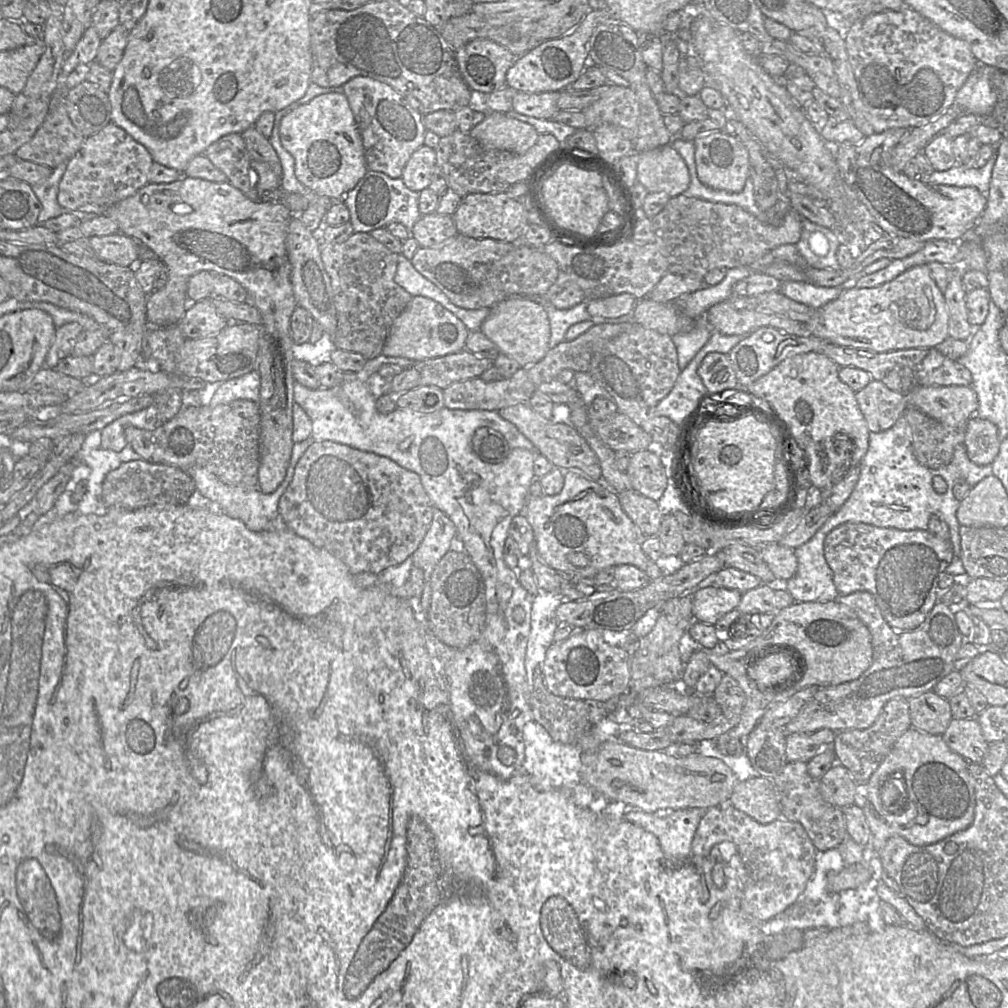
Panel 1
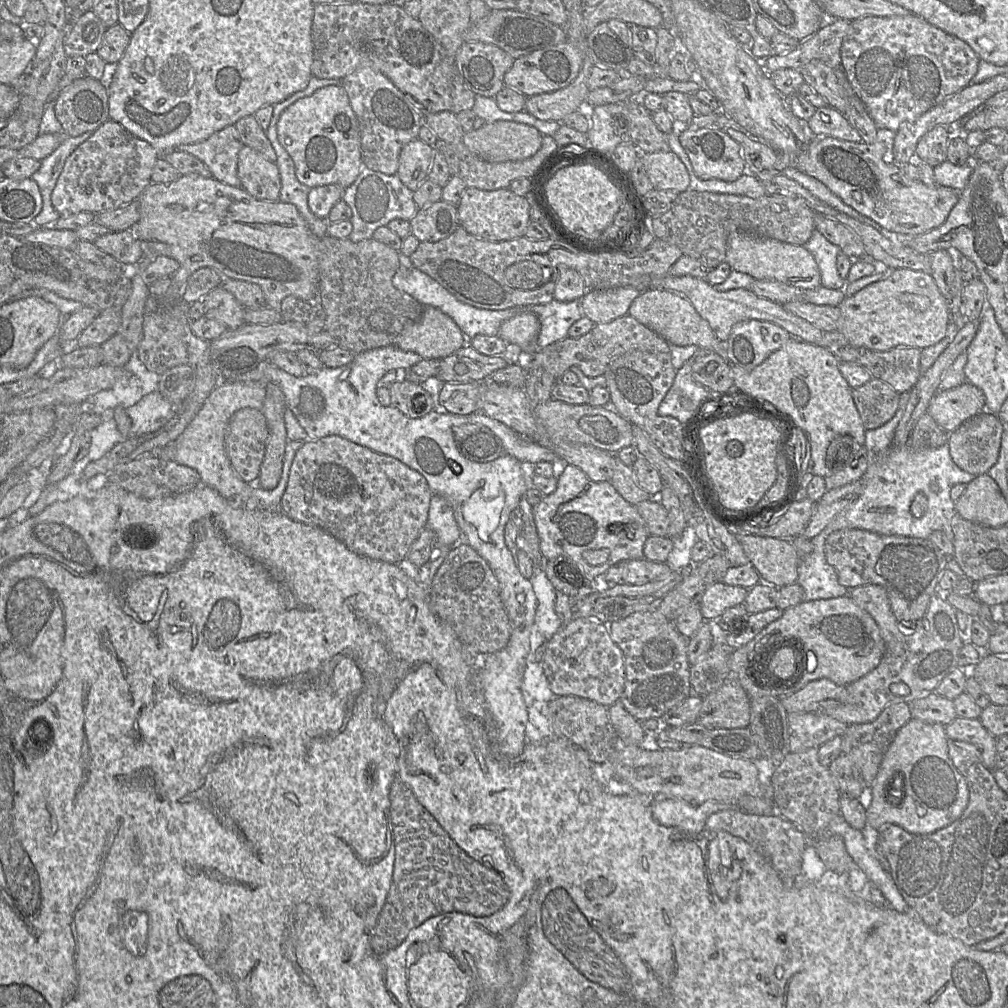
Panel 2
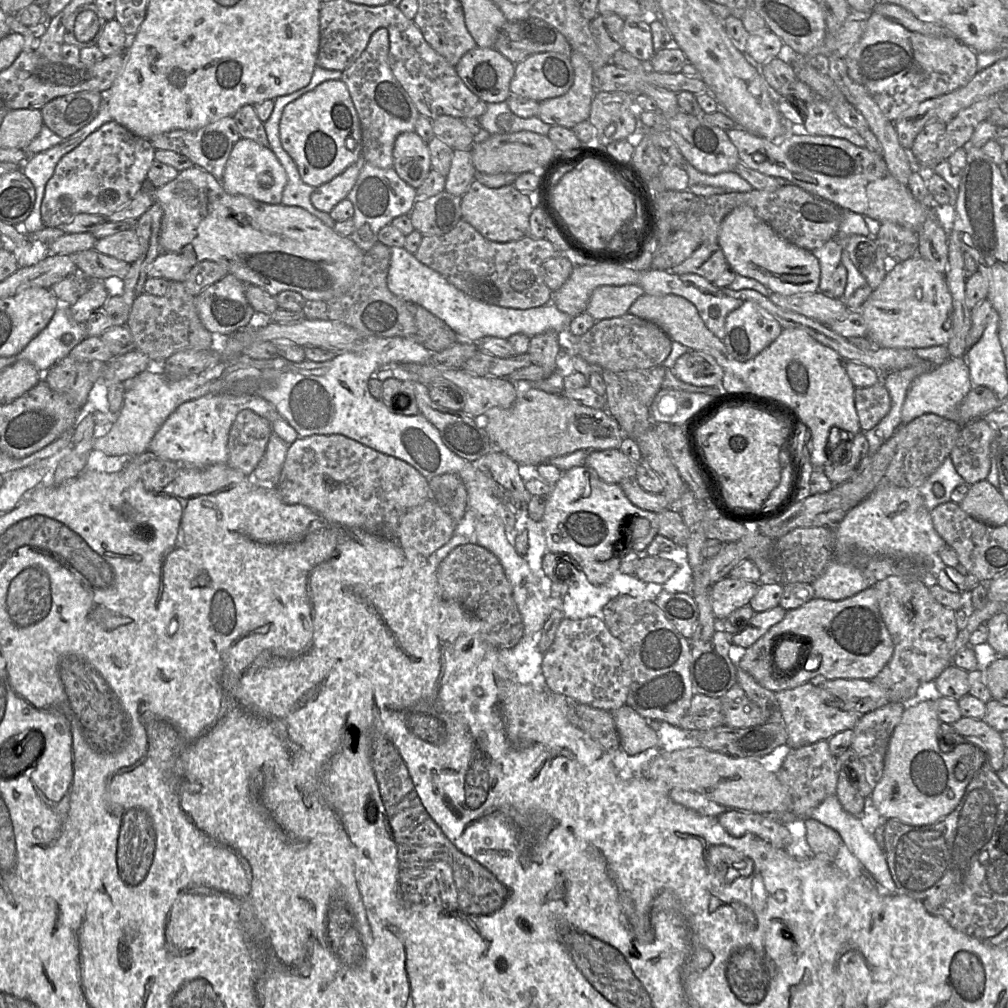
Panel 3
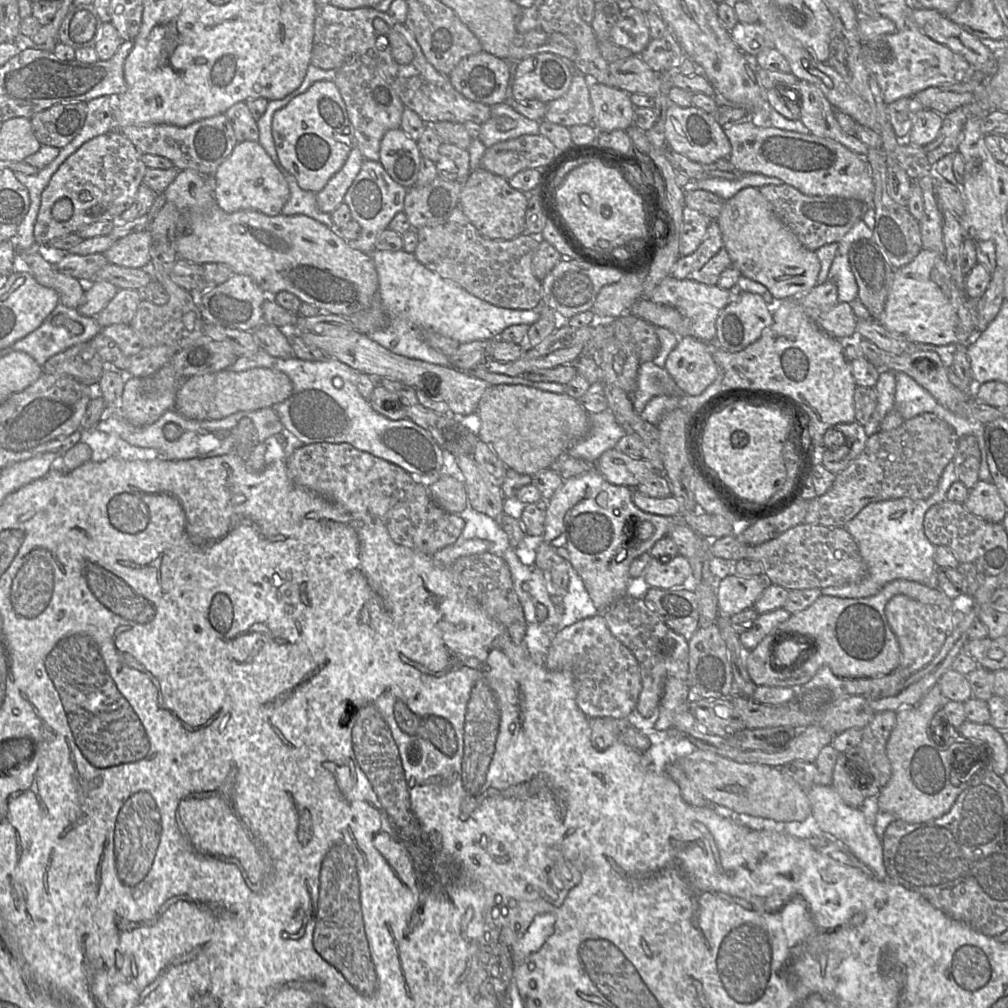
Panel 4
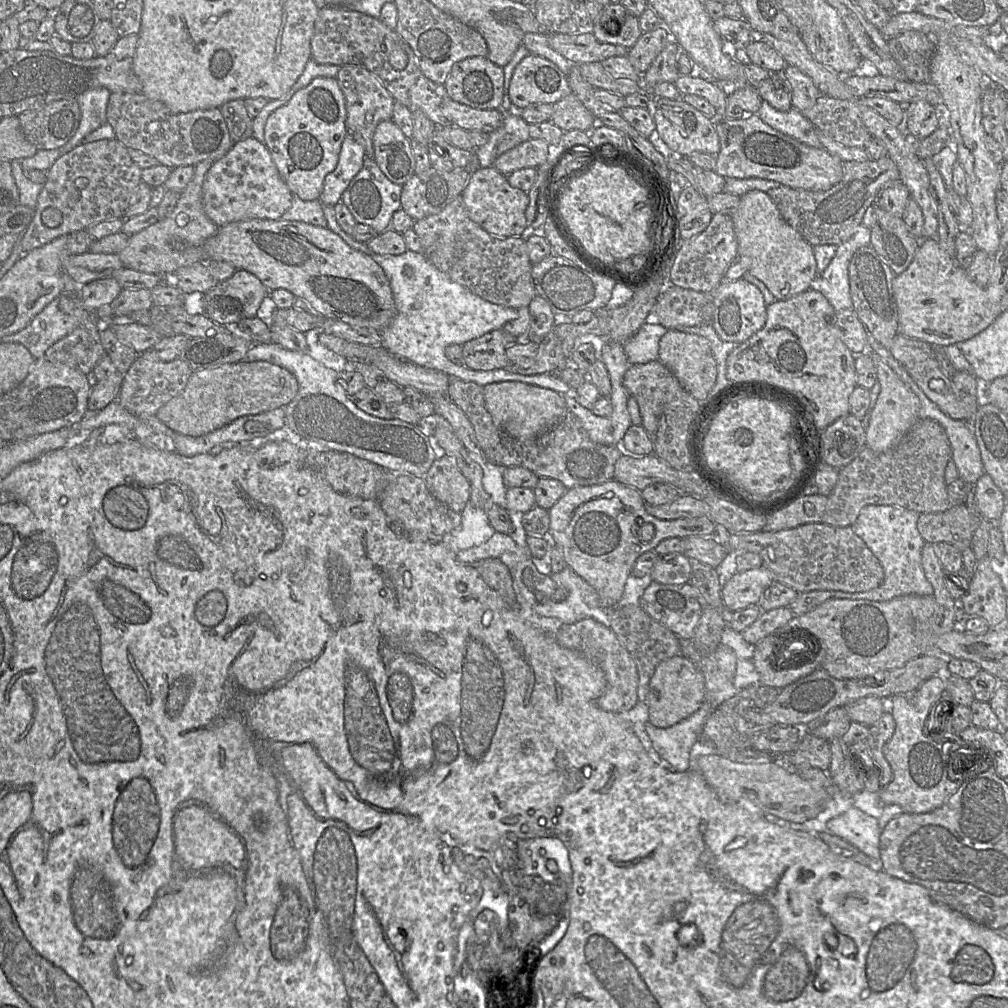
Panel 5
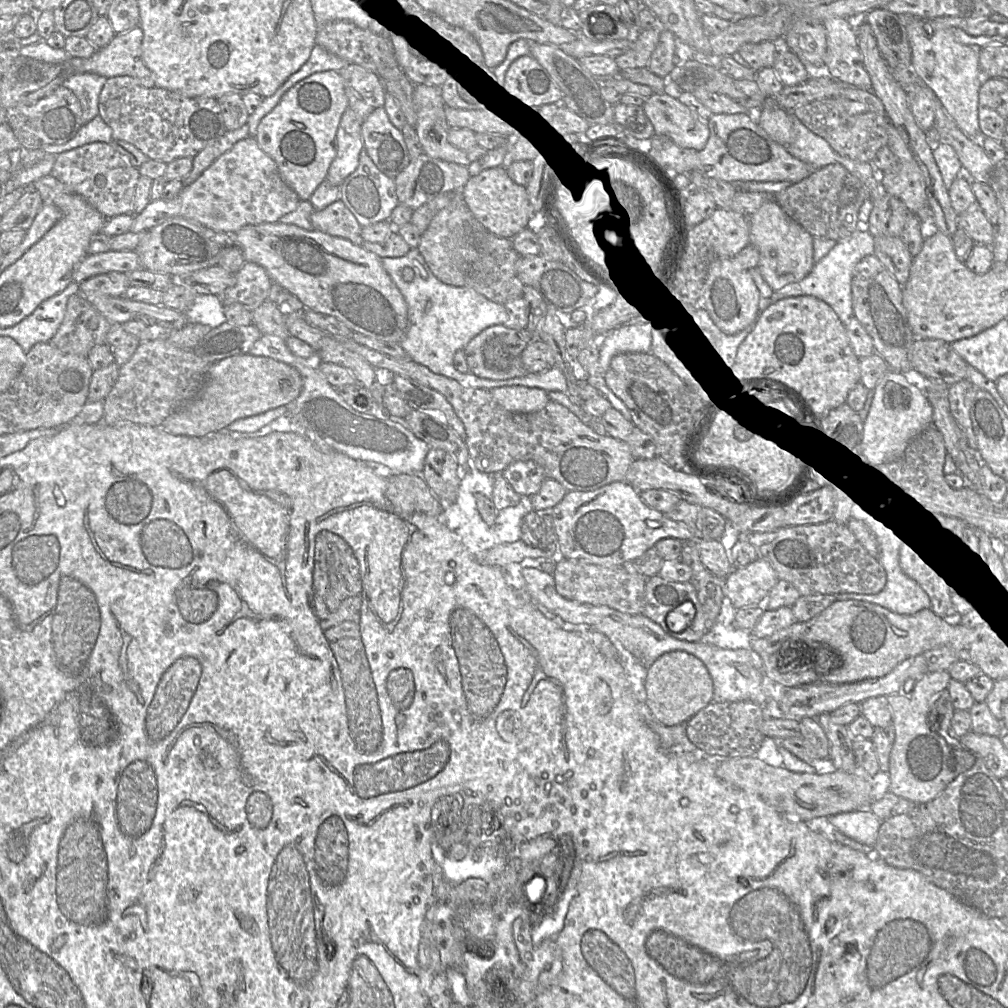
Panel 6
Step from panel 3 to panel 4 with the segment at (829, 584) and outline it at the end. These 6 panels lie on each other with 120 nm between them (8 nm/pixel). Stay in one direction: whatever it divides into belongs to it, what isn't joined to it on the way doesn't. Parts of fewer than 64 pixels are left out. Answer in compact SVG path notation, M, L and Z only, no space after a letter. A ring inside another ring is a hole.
M954 462L944 468L936 491L927 499L899 498L866 505L844 528L854 538L866 566L865 576L856 583L821 588L825 596L839 598L866 598L877 594L887 583L905 579L938 589L935 546L924 533L925 513L935 504L946 500L950 486L958 481Z

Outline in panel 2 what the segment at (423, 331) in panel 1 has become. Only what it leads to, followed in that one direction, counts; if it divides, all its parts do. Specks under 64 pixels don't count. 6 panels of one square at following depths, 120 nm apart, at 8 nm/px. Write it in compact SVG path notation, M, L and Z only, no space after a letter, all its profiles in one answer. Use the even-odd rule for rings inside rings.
M423 306L419 319L406 325L396 339L397 347L417 353L422 359L442 359L468 344L451 317L433 306Z

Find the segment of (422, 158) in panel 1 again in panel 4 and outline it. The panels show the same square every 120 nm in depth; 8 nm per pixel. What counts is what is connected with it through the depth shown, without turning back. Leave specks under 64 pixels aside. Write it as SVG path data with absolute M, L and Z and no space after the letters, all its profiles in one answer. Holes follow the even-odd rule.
M401 128L387 131L380 143L379 162L390 177L405 188L416 184L422 155L417 142Z

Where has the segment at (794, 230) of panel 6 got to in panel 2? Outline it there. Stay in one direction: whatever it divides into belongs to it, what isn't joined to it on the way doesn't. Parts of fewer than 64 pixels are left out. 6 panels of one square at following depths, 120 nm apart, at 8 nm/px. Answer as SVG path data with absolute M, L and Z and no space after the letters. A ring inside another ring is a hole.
M733 232L727 240L725 262L731 269L749 274L756 280L774 280L801 290L814 289L821 285L821 274L815 258L802 245Z

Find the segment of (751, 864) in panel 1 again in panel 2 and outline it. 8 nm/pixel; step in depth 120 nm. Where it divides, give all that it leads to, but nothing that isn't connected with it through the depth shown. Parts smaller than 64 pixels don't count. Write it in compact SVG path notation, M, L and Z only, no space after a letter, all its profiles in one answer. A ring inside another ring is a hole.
M723 810L711 814L705 824L707 830L722 830L740 837L764 856L787 887L793 887L801 871L802 853L806 847L806 835L795 824L780 814L754 815L739 810Z

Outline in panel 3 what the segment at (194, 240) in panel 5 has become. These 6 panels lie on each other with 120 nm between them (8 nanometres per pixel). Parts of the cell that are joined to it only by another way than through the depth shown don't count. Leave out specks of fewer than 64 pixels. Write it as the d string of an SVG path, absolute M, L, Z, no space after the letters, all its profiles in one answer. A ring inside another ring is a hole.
M135 229L125 230L99 239L94 248L97 252L124 261L129 265L137 261L141 255L141 245Z

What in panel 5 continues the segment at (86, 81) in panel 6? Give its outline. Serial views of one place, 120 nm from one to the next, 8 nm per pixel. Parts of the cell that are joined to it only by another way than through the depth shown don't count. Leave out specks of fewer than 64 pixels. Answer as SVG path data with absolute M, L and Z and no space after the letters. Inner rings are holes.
M105 87L89 89L77 96L81 119L73 137L59 148L60 156L83 143L86 135L107 122L106 109L111 91Z

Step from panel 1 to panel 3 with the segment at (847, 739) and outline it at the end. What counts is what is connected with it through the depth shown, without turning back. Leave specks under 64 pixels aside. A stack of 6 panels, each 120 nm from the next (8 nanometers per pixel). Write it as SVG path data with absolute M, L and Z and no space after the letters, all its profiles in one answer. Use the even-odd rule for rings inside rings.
M888 703L860 716L854 726L851 749L865 768L866 779L874 787L880 780L891 735L907 704Z

